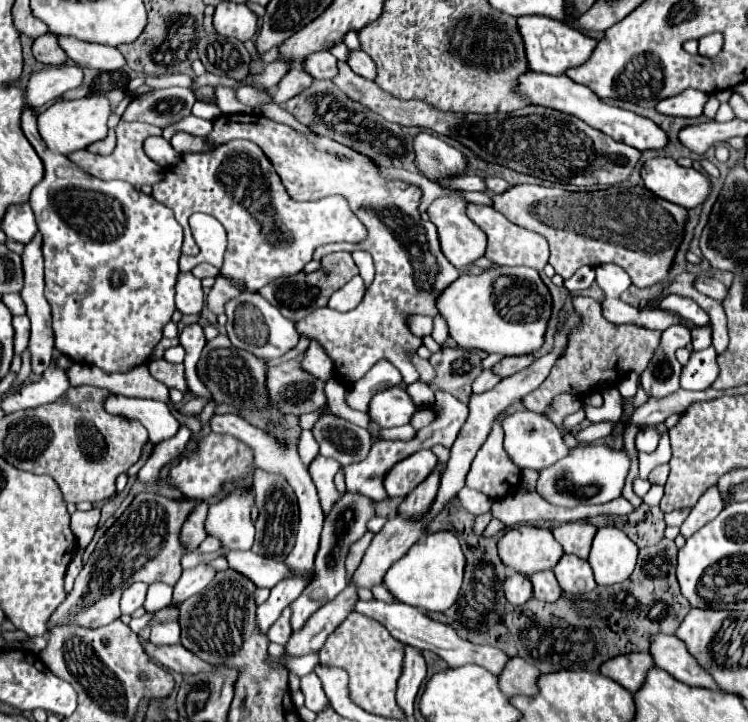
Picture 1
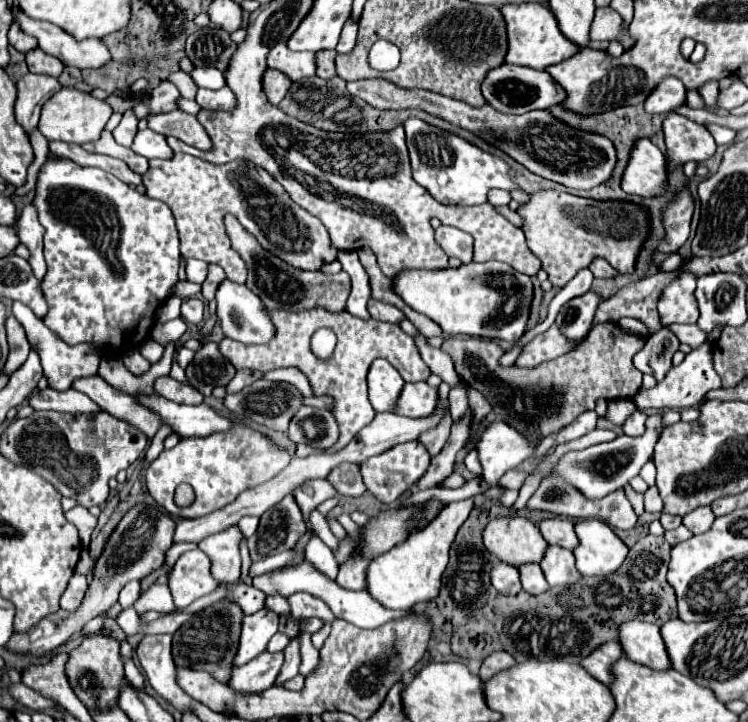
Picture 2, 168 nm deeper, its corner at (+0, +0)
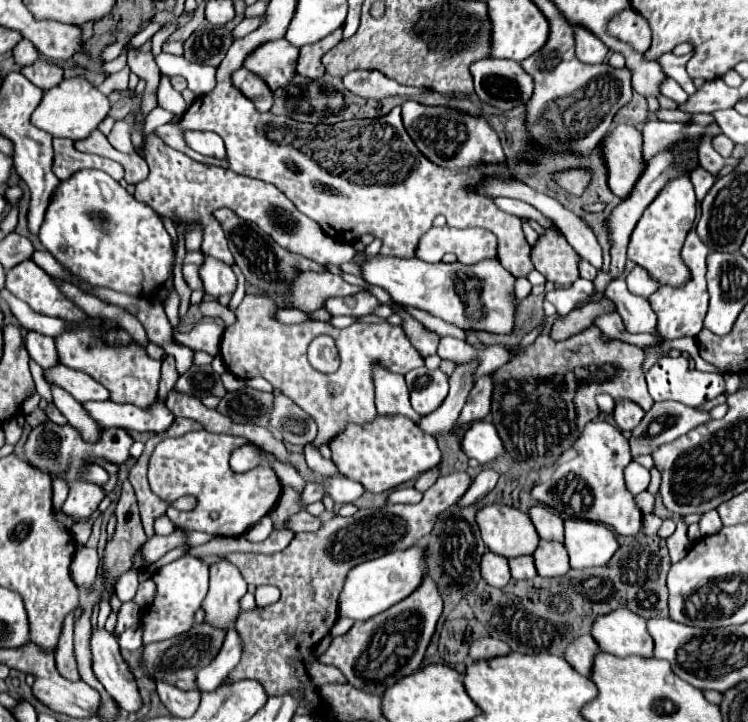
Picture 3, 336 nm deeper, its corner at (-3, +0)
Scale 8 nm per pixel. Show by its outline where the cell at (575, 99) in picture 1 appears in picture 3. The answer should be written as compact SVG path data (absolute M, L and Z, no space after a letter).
M484 57L470 65L470 73L480 101L504 111L524 105L534 89L534 81L516 61Z

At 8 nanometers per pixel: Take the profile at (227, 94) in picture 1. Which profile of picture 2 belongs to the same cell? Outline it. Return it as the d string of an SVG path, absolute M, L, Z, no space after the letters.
M197 67L191 77L195 79L195 83L199 87L205 87L205 89L221 89L225 87L225 75L219 73L217 69L211 69L211 67Z

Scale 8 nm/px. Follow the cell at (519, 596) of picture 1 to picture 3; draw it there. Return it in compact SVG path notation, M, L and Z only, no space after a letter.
M486 551L482 555L480 573L482 573L482 579L486 579L488 585L498 587L498 589L502 589L510 581L510 569L506 567L506 559L492 553L492 551Z

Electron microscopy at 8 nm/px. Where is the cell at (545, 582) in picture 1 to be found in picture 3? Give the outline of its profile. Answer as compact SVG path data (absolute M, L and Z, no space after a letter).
M530 555L512 557L512 559L508 559L508 565L510 565L512 579L530 579L530 577L536 577L534 559Z

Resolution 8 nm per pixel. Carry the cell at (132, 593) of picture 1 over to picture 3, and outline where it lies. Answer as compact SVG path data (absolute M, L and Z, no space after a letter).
M130 569L126 573L122 573L118 579L116 579L116 595L118 599L124 603L124 601L132 601L132 597L136 595L136 589L138 589L138 571Z

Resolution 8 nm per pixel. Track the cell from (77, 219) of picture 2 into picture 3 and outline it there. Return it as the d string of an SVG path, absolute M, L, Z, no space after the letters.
M82 169L76 173L76 177L70 177L70 181L62 181L58 185L46 209L38 237L42 245L56 257L56 261L60 261L82 281L96 287L124 291L134 297L154 297L156 289L162 287L168 279L174 263L172 239L160 217L148 205L136 201L118 181L98 169Z

